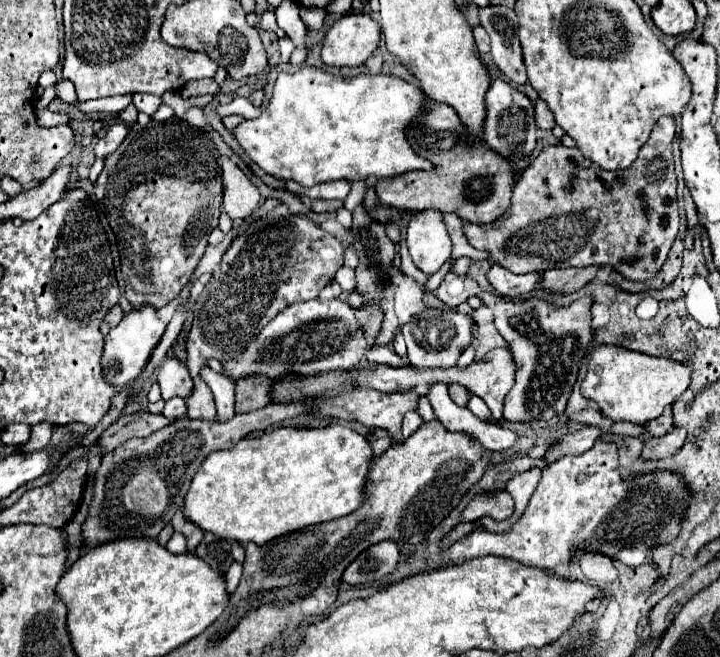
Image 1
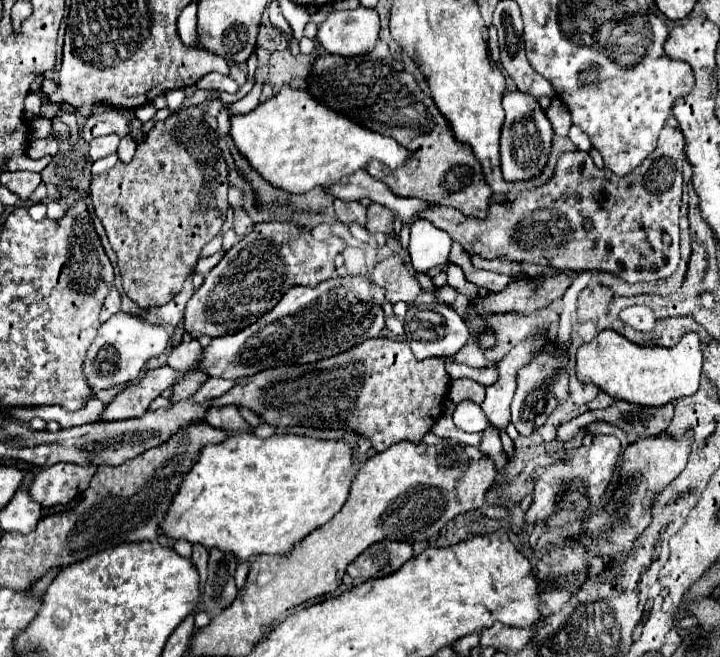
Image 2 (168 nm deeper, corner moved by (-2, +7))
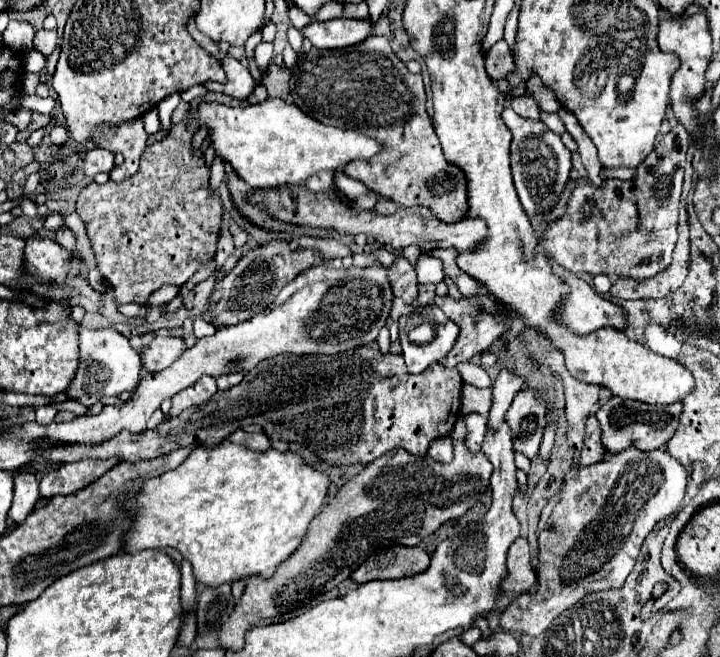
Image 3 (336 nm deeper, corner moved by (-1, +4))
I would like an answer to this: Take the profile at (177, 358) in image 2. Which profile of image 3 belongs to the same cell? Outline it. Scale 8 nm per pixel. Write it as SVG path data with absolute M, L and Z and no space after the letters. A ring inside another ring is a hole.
M156 335L156 337L148 343L146 349L140 349L142 367L144 367L146 371L164 371L164 369L168 369L184 351L186 351L184 339Z

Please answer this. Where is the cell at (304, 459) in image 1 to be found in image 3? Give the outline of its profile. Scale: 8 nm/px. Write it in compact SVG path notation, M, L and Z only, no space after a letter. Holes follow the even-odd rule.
M230 441L214 447L196 447L186 463L166 471L158 479L150 479L134 499L126 495L122 503L132 507L130 515L134 515L134 531L126 539L126 551L174 547L192 563L196 583L212 587L248 579L250 575L270 577L304 541L310 521L318 515L322 503L326 503L328 487L330 477L310 467L296 451L252 451Z

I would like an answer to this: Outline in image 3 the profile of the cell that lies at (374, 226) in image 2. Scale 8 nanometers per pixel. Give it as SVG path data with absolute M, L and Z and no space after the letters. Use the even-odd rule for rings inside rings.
M380 197L378 203L376 203L376 207L374 207L374 213L376 213L376 215L392 215L396 209L398 209L398 207L396 207L394 201L388 201L388 199Z

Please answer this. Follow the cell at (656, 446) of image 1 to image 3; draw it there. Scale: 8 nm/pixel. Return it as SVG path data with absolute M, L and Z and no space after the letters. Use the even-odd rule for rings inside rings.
M630 447L626 451L608 455L604 461L578 469L564 485L562 499L550 515L544 531L538 535L540 559L536 567L538 587L532 595L522 595L510 603L510 607L500 615L500 629L508 633L522 633L528 637L538 637L550 623L568 607L578 603L582 597L594 591L606 591L622 587L630 575L640 545L654 525L670 517L682 503L686 487L686 469L668 451L638 451Z

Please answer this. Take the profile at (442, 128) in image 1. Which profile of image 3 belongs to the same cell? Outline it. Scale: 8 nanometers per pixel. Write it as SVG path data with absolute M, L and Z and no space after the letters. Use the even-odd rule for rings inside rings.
M372 35L370 39L346 47L346 49L312 49L310 53L300 53L298 63L292 69L290 77L290 95L292 101L310 117L318 119L324 125L356 129L368 137L378 139L384 145L382 153L374 155L368 161L354 161L346 165L344 173L352 179L362 181L370 191L392 199L396 205L402 207L430 207L434 215L446 223L462 221L468 213L468 187L466 175L460 167L446 161L438 137L434 133L432 119L426 113L426 95L422 85L422 75L412 75L406 65L396 57L386 37Z

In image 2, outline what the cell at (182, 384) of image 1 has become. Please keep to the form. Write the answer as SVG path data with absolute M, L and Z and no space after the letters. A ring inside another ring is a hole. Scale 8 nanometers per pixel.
M195 372L195 374L189 374L183 382L177 382L175 388L173 388L173 400L179 402L179 400L187 400L191 398L199 388L201 384L207 380L209 376L205 372Z

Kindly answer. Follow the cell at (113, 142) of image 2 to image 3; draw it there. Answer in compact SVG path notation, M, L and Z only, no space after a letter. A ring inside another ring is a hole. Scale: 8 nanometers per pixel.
M94 147L86 153L84 159L84 171L88 177L94 177L100 171L112 171L114 169L114 153L102 147Z

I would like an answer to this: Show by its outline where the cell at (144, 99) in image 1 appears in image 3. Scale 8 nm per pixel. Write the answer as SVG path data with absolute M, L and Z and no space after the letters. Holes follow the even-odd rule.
M280 97L248 107L202 103L196 109L190 109L190 103L182 101L172 113L172 123L192 125L196 121L198 125L208 127L216 153L254 189L304 185L314 173L338 171L350 161L370 159L382 151L382 145L372 137L322 125L294 103L286 103Z

